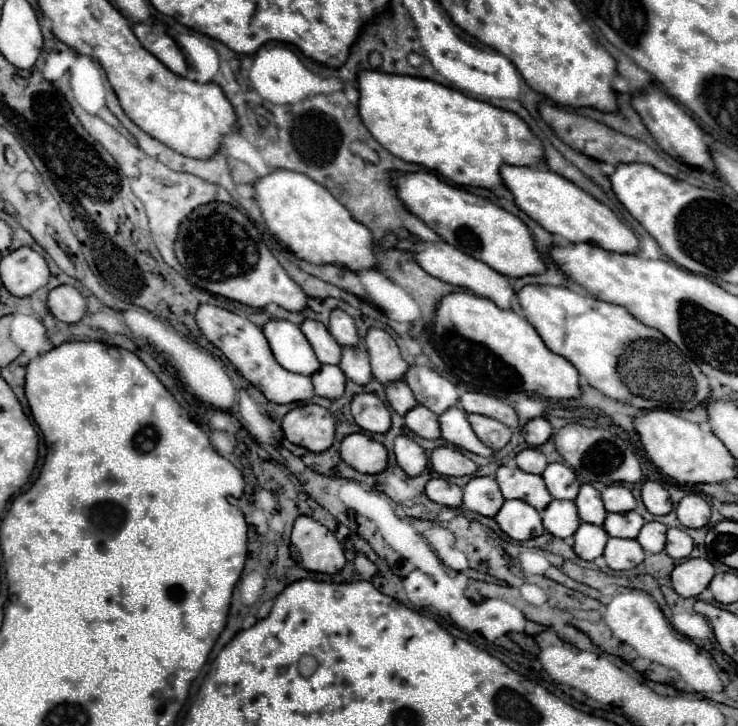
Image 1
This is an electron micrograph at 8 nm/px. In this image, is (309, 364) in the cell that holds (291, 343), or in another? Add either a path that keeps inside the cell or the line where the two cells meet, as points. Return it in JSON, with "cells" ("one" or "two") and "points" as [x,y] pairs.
{"cells":"one","points":[[295,356]]}

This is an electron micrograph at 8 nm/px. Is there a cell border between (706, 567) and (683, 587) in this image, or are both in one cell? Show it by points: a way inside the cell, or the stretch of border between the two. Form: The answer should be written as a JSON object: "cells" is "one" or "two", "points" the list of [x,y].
{"cells":"one","points":[[688,581]]}

